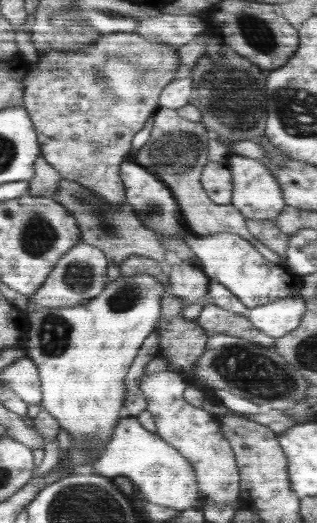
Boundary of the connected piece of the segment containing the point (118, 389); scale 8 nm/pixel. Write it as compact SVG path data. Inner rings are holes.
M121 274L115 281L109 282L101 294L89 300L87 304L79 304L79 306L73 306L73 308L41 308L41 306L37 306L37 310L29 313L28 333L24 340L24 345L27 347L26 356L31 357L38 368L42 392L42 399L39 406L43 406L43 408L57 420L57 424L59 424L61 430L69 432L69 436L73 438L75 444L79 444L79 446L83 444L83 446L89 448L90 460L86 462L87 465L93 465L100 460L105 446L109 444L109 440L111 440L111 436L113 436L113 430L116 429L121 418L125 417L126 413L123 403L126 398L126 384L124 378L129 370L129 366L131 366L131 362L133 362L133 358L135 358L137 351L141 344L143 344L143 340L151 334L155 325L157 325L157 321L159 321L159 317L161 317L161 295L165 293L166 289L165 284L161 284L159 280L155 280L155 278L149 276L149 274L135 274L135 276L131 276L131 278L125 278L125 276Z

